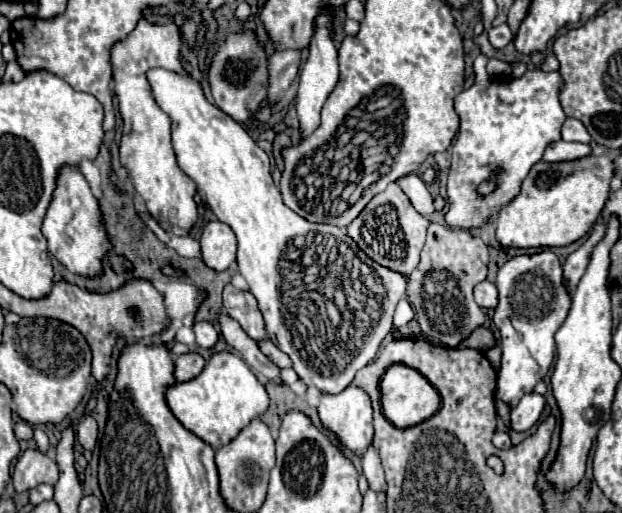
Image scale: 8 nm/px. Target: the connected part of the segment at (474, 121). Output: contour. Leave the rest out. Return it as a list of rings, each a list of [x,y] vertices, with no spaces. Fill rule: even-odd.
[[[478,54],[474,60],[474,84],[454,98],[460,116],[460,130],[452,146],[452,166],[448,172],[448,206],[444,224],[450,228],[480,228],[490,222],[500,208],[510,204],[520,192],[520,184],[530,168],[542,158],[548,144],[560,140],[560,128],[566,120],[558,100],[562,78],[558,72],[526,70],[520,78],[492,78],[486,72],[488,58]],[[492,170],[500,170],[496,190],[488,198],[476,194],[476,186],[484,178],[492,178]]]

